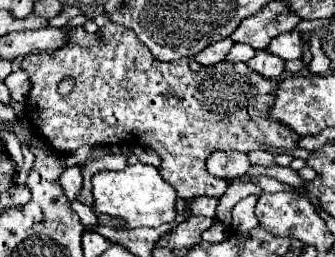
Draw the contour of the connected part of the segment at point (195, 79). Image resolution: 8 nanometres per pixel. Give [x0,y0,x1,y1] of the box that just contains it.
[20,23,296,199]

